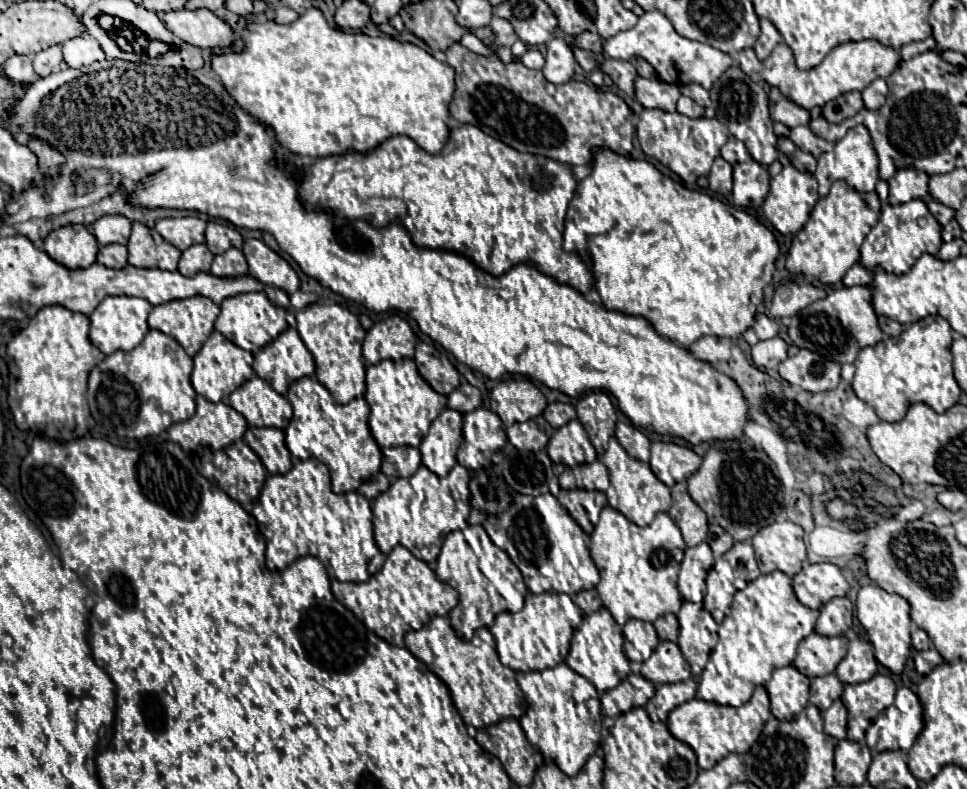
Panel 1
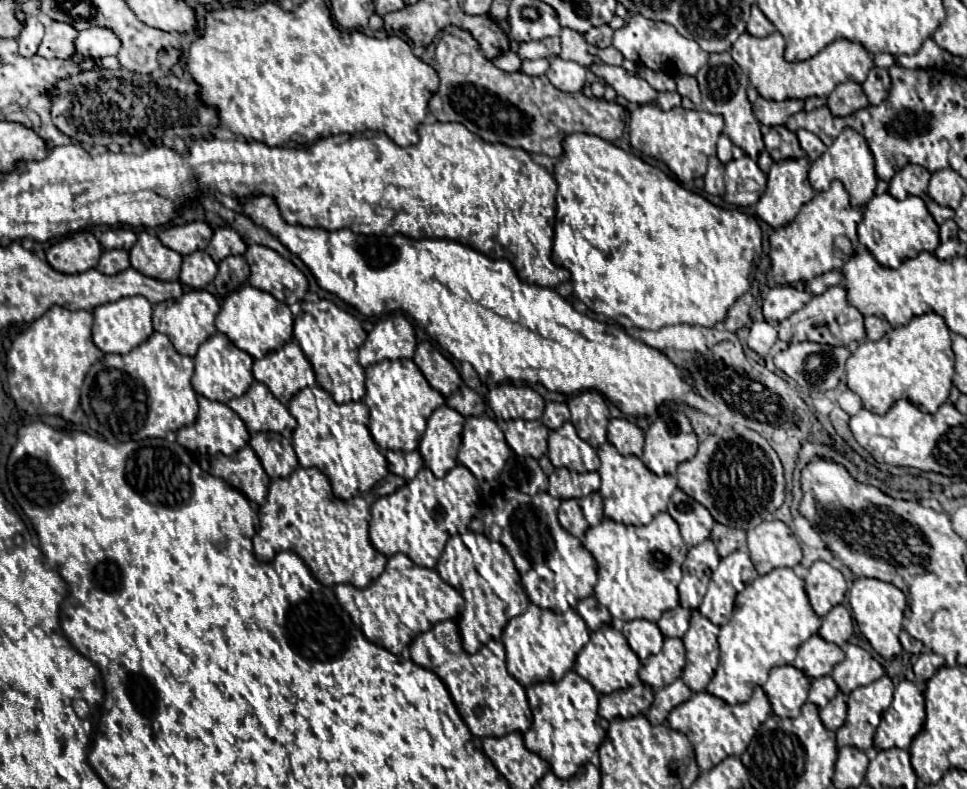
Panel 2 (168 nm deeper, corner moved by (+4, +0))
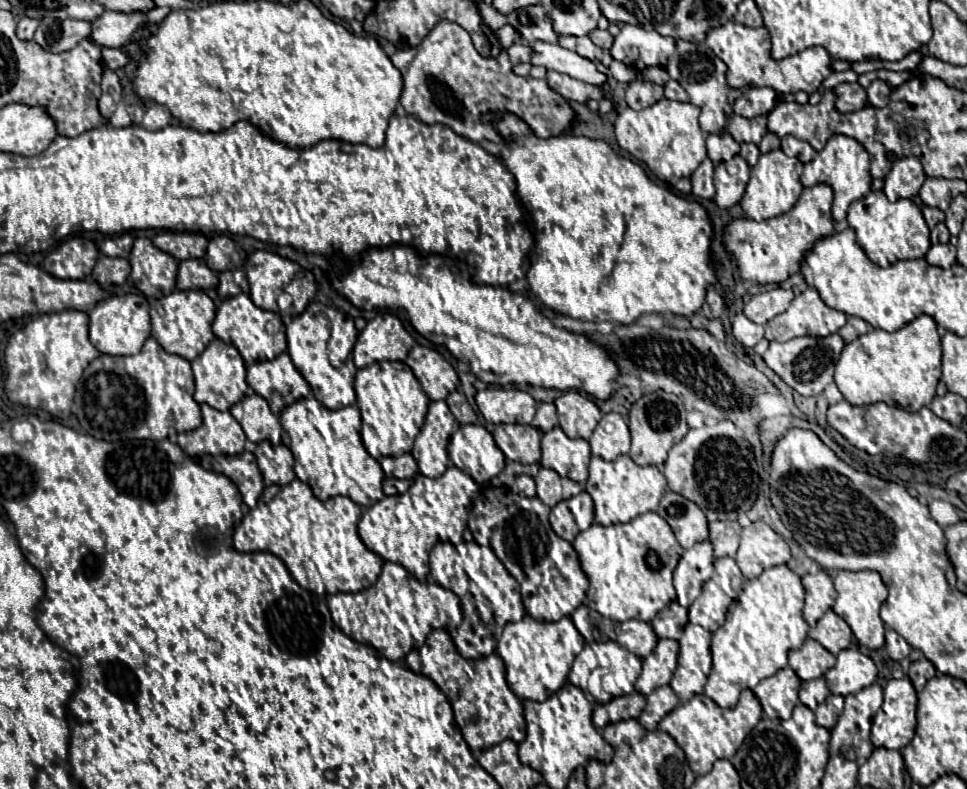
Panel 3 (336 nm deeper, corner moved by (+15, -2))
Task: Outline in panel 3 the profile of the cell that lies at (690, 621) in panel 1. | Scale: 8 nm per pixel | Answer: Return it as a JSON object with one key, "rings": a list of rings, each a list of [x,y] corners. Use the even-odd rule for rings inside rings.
{"rings":[[[689,623],[679,639],[679,645],[679,663],[671,679],[671,689],[685,703],[703,693],[703,685],[711,671],[711,633]]]}

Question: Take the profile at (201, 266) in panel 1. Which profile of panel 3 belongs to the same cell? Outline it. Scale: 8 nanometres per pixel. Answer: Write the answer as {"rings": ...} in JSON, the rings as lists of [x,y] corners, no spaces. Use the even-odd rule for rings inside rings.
{"rings":[[[187,259],[179,261],[179,273],[177,273],[177,289],[213,289],[217,287],[219,279],[217,273],[213,273],[203,259]]]}

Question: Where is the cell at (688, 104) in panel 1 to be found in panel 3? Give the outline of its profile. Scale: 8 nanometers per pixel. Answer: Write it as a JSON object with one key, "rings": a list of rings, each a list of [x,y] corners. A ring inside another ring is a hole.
{"rings":[[[633,81],[627,87],[625,101],[631,109],[645,109],[663,97],[663,87],[649,81]]]}

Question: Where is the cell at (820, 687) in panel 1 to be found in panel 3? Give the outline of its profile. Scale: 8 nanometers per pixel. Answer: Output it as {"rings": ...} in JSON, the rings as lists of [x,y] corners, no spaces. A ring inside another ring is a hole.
{"rings":[[[813,679],[813,681],[803,681],[801,683],[801,691],[799,691],[799,699],[803,705],[807,705],[809,709],[815,709],[817,705],[821,705],[829,695],[829,689],[825,685],[825,679]]]}

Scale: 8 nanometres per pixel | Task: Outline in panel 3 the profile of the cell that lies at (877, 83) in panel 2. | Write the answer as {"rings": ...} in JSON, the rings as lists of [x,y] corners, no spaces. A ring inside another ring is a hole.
{"rings":[[[875,79],[869,87],[867,87],[867,95],[869,95],[869,105],[873,107],[885,107],[889,103],[889,95],[891,95],[891,87],[881,81]]]}

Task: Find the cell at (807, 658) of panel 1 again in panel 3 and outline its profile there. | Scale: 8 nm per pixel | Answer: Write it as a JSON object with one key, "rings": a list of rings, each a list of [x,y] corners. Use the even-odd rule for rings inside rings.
{"rings":[[[807,639],[801,649],[789,653],[789,665],[803,681],[823,677],[835,665],[835,661],[835,655],[831,655],[821,643],[813,639]]]}

